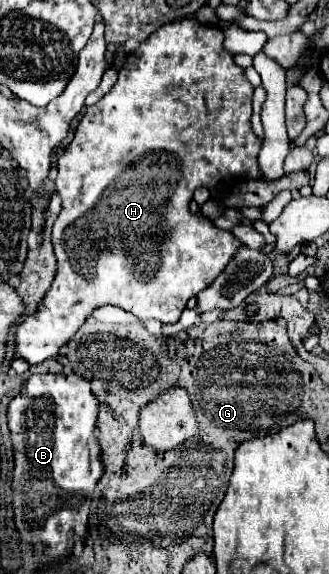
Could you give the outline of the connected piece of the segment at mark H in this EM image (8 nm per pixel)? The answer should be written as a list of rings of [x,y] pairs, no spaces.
[[[194,18],[174,20],[174,22],[168,22],[166,26],[160,26],[154,34],[150,34],[150,38],[146,42],[142,42],[134,52],[130,52],[126,56],[124,66],[118,70],[118,82],[112,86],[112,90],[104,98],[100,98],[94,106],[86,108],[76,132],[74,132],[74,140],[64,148],[62,156],[58,158],[56,188],[62,198],[62,210],[60,210],[60,214],[54,222],[54,228],[52,228],[52,244],[54,244],[54,252],[58,258],[56,278],[44,296],[44,308],[38,310],[34,316],[30,316],[28,328],[26,328],[26,320],[24,320],[16,332],[16,352],[26,362],[40,364],[48,358],[58,356],[58,350],[78,332],[78,328],[84,324],[84,320],[90,318],[90,314],[96,308],[106,306],[106,304],[120,306],[120,308],[132,312],[134,316],[138,316],[140,320],[154,318],[164,324],[178,322],[182,310],[186,308],[186,302],[192,296],[196,296],[200,290],[204,290],[230,264],[230,258],[234,258],[234,252],[238,252],[242,248],[242,242],[238,238],[234,238],[234,234],[230,230],[220,230],[214,226],[212,220],[208,220],[204,216],[196,216],[188,210],[192,194],[198,186],[206,186],[208,190],[212,190],[214,186],[222,184],[226,178],[244,178],[244,180],[258,180],[260,178],[260,166],[258,166],[260,138],[256,136],[256,132],[252,130],[252,124],[250,124],[254,86],[248,82],[244,68],[240,68],[234,62],[234,56],[220,46],[220,36],[222,36],[222,30],[218,26],[200,24]]]

